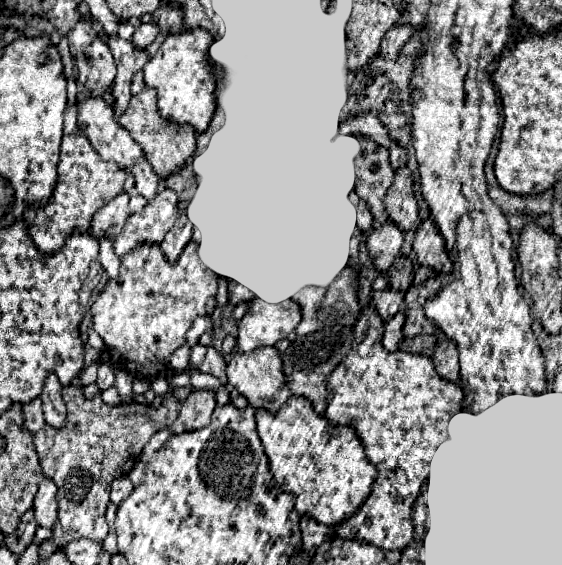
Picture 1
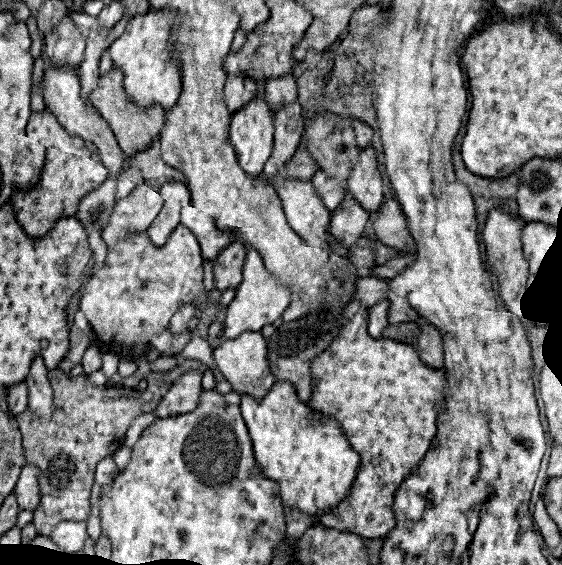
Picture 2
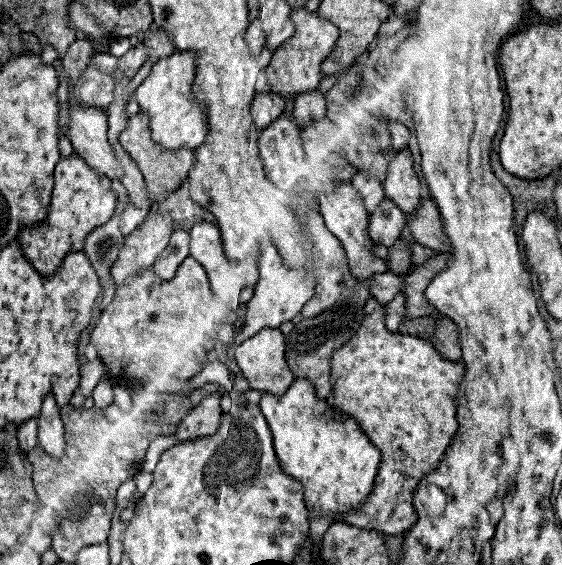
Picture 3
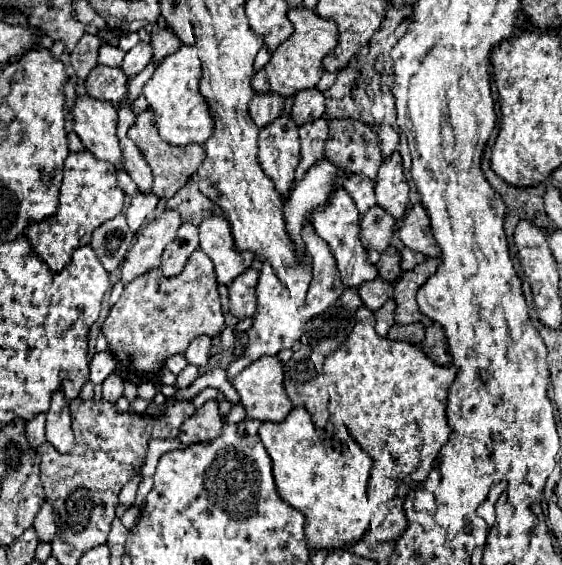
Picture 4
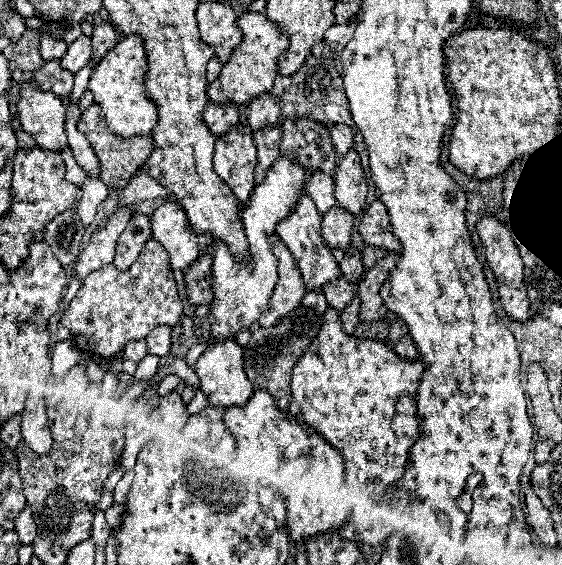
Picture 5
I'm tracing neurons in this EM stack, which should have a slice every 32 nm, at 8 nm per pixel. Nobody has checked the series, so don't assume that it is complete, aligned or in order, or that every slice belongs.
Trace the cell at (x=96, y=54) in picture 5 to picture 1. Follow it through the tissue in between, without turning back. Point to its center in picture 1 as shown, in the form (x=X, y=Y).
(x=170, y=17)

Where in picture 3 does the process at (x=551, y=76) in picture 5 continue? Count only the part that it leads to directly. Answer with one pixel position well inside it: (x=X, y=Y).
(x=560, y=81)

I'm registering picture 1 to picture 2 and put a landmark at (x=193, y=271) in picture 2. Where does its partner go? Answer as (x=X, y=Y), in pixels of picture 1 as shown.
(x=206, y=286)

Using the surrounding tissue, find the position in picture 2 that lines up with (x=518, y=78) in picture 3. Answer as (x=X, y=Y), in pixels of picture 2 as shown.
(x=481, y=77)

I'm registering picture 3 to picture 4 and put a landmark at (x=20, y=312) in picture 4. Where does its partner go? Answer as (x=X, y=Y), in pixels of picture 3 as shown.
(x=11, y=318)

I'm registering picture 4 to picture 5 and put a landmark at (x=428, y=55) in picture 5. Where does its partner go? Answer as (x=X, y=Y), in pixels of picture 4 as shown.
(x=475, y=60)

